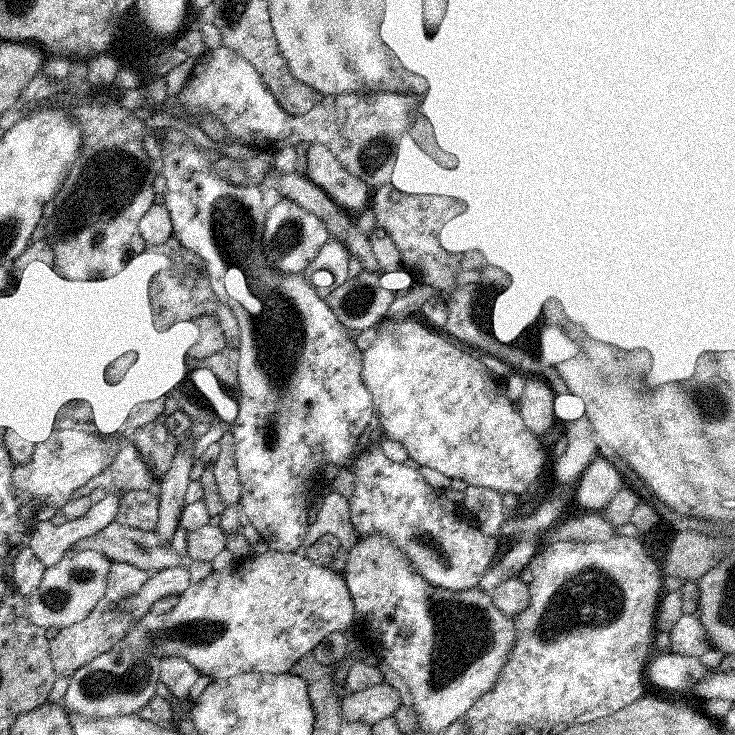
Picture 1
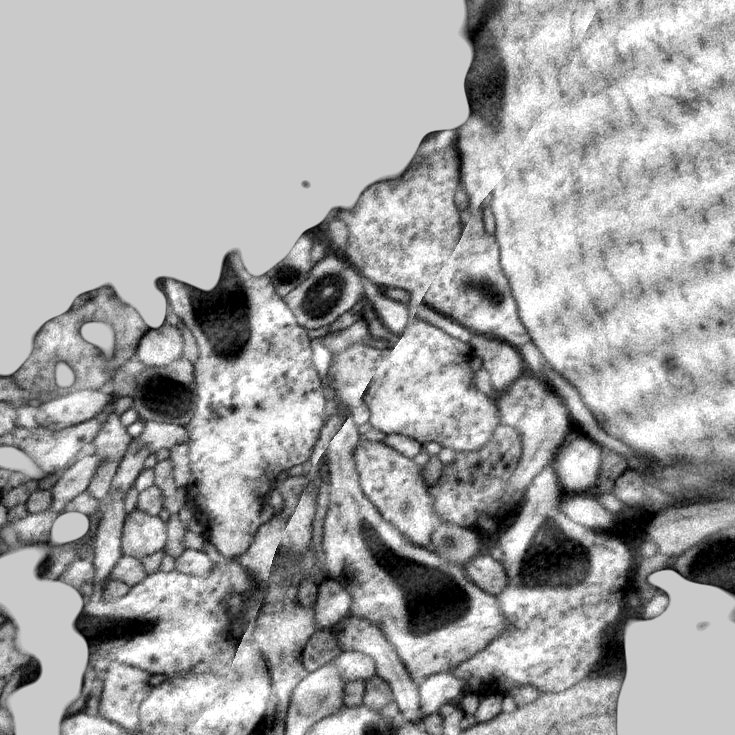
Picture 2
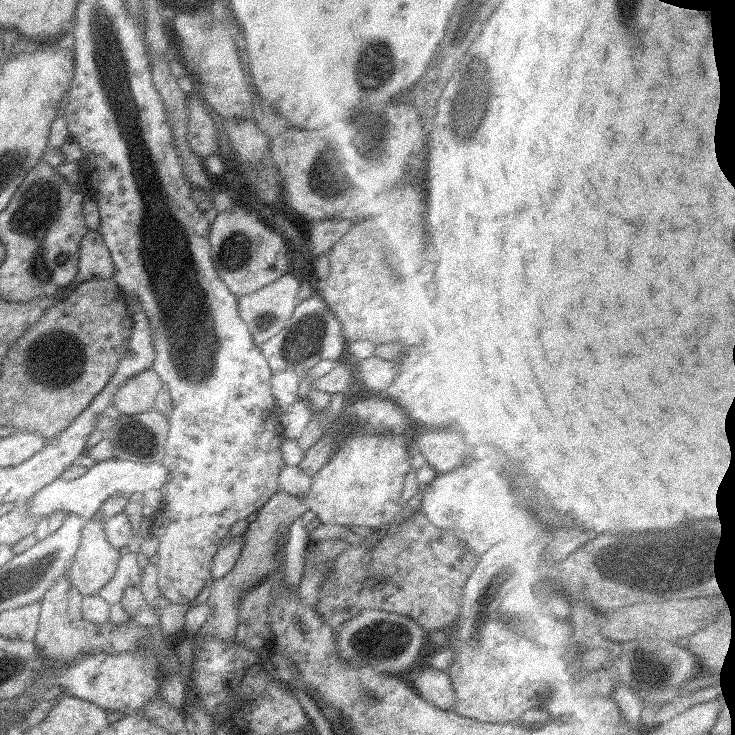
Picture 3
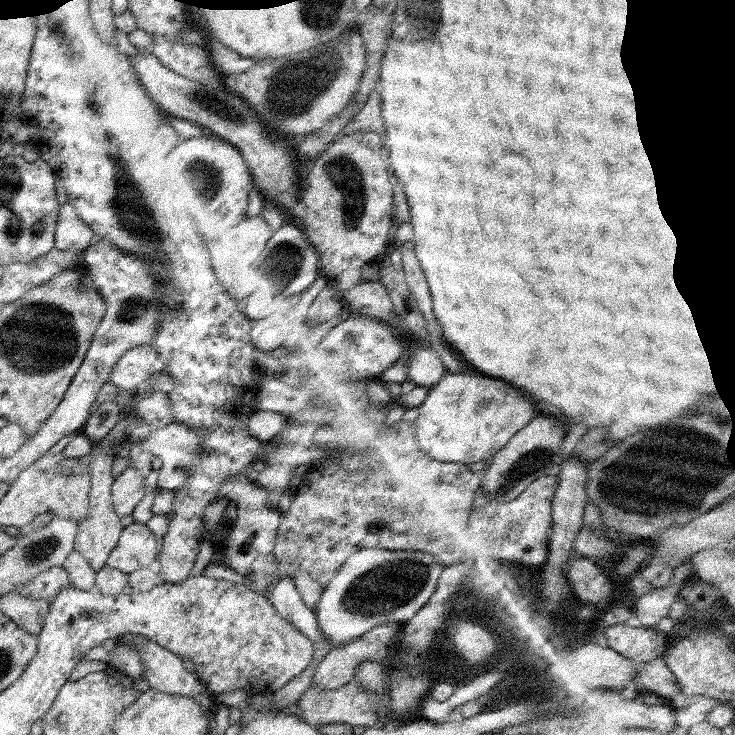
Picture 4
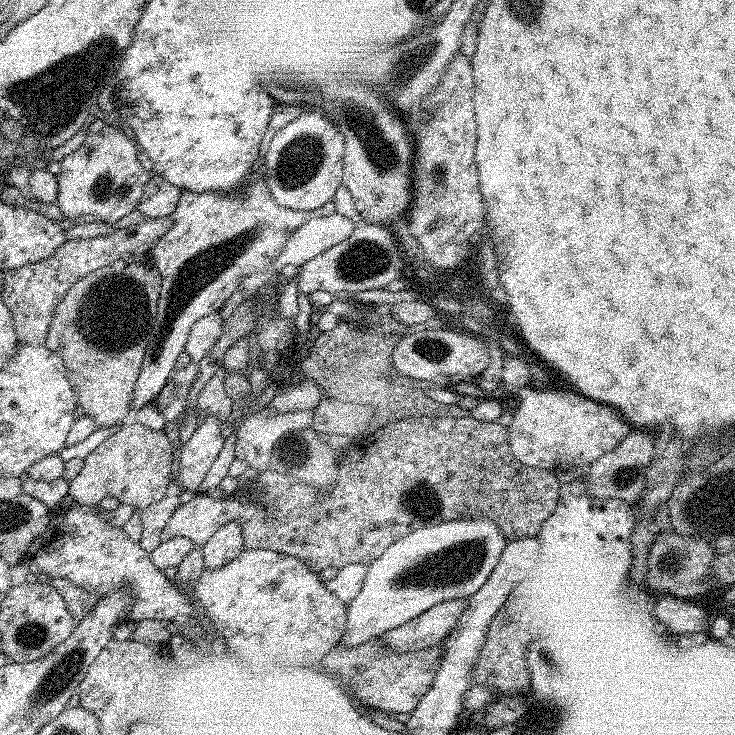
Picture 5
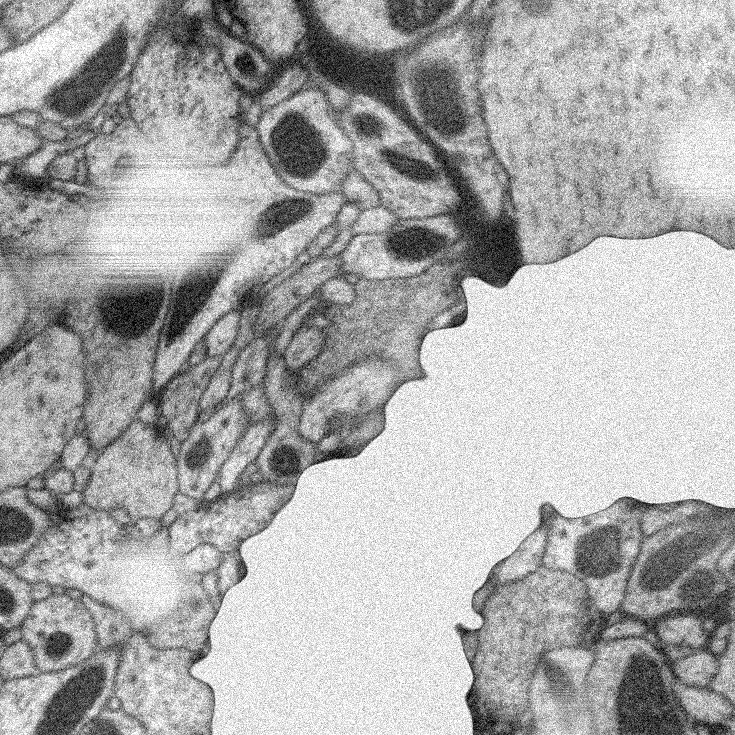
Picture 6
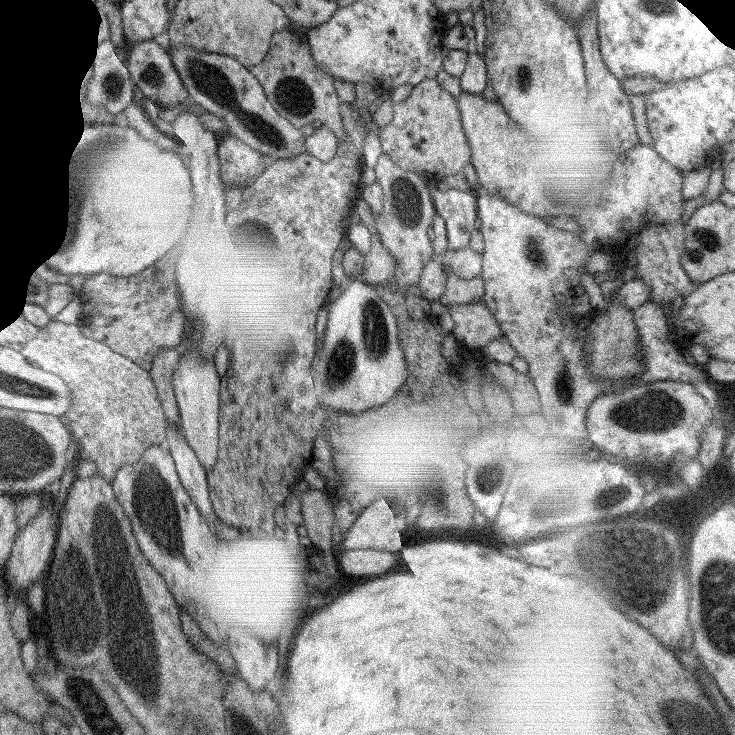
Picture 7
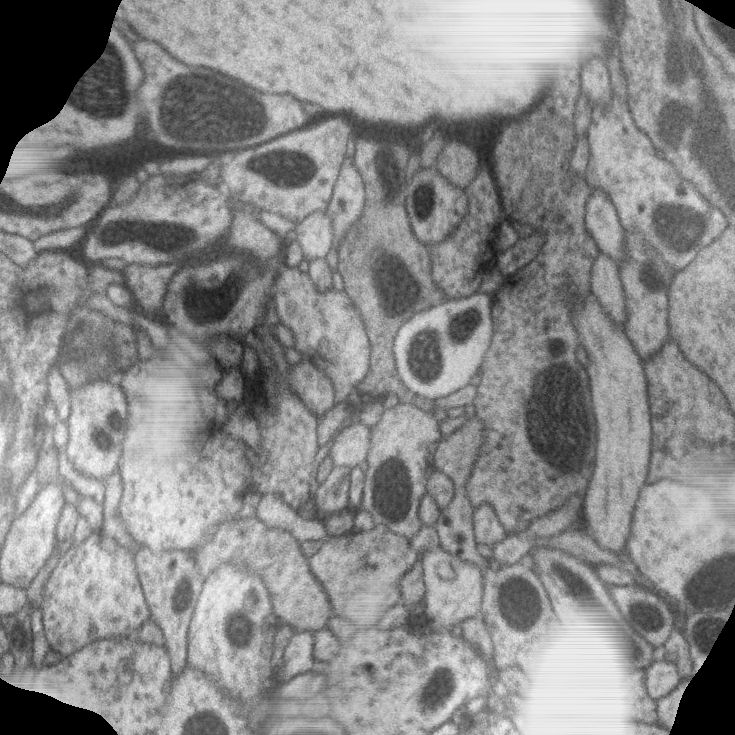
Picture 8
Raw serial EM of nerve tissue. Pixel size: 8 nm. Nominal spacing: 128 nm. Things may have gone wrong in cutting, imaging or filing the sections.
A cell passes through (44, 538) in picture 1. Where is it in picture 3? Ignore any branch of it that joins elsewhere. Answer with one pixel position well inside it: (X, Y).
(83, 497)

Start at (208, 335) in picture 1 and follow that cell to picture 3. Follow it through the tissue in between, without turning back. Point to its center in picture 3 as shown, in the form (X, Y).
(138, 394)

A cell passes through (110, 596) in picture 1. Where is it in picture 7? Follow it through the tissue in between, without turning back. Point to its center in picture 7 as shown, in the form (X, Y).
(302, 6)

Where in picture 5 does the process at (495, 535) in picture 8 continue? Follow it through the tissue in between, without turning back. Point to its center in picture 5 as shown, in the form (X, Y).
(171, 554)

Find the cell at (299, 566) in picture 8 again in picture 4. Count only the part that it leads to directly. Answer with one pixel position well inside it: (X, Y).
(28, 353)

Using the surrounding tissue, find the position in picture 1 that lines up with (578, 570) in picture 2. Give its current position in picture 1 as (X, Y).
(611, 597)

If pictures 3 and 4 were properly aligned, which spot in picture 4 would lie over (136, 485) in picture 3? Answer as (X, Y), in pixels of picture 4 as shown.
(133, 452)

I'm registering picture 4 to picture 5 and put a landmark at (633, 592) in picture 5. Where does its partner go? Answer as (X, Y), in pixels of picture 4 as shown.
(561, 576)

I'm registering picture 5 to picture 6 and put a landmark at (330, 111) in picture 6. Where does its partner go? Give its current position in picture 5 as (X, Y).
(345, 108)

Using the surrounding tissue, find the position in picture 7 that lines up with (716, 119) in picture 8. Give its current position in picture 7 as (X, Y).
(130, 658)

